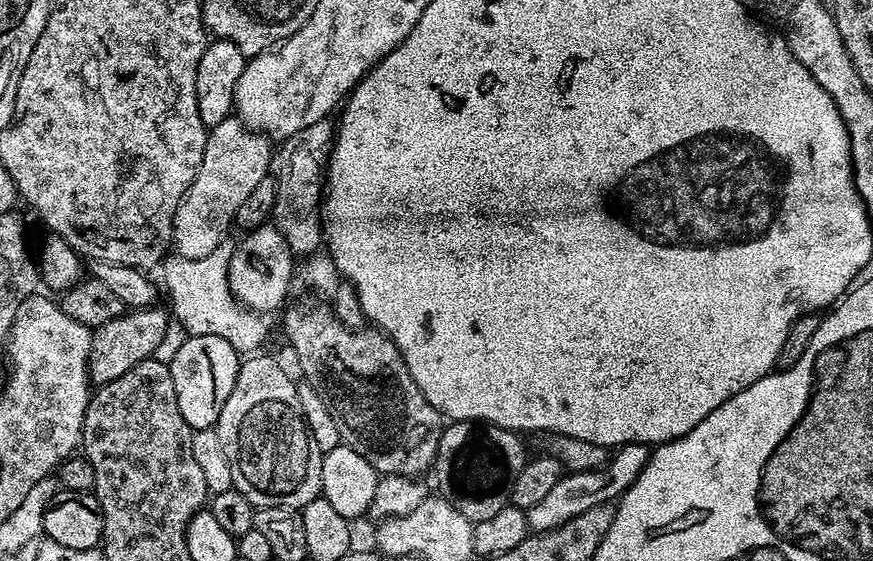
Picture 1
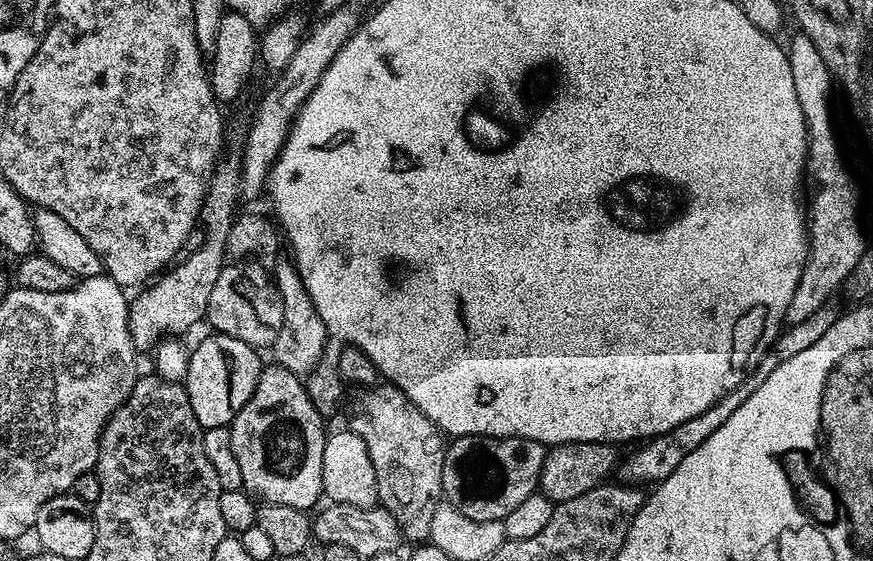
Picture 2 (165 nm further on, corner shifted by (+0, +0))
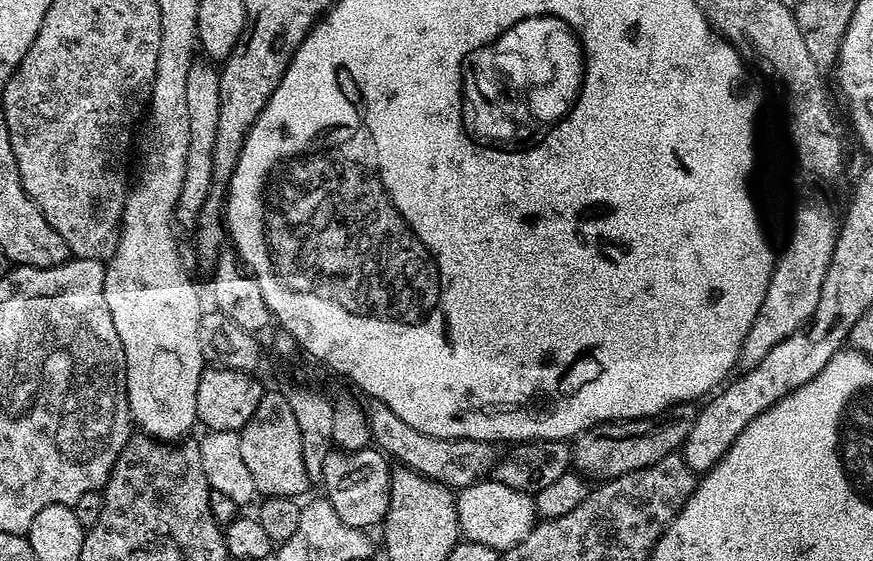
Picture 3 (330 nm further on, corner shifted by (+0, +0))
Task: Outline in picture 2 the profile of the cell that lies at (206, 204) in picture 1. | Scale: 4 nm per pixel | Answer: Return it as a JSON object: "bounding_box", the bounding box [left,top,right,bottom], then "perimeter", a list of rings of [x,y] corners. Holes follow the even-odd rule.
{"bounding_box":[238,6,358,197],"perimeter":[[[341,6],[327,13],[325,20],[316,24],[316,29],[309,31],[296,52],[288,59],[288,67],[275,77],[276,85],[265,94],[256,108],[256,117],[252,120],[252,129],[248,132],[248,145],[244,148],[244,165],[238,171],[238,179],[245,197],[252,196],[270,180],[273,164],[280,159],[280,149],[288,139],[290,121],[299,113],[308,100],[308,96],[316,89],[322,74],[328,69],[342,46],[351,38],[358,27],[356,12],[347,6]]]}

